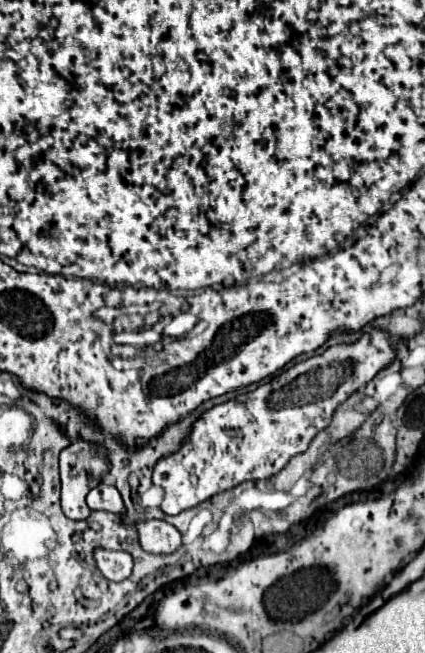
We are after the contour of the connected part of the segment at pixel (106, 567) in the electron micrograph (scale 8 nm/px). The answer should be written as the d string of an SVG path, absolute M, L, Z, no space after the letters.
M97 549L95 561L97 561L99 571L111 581L123 581L127 575L131 575L133 565L127 565L127 553Z

